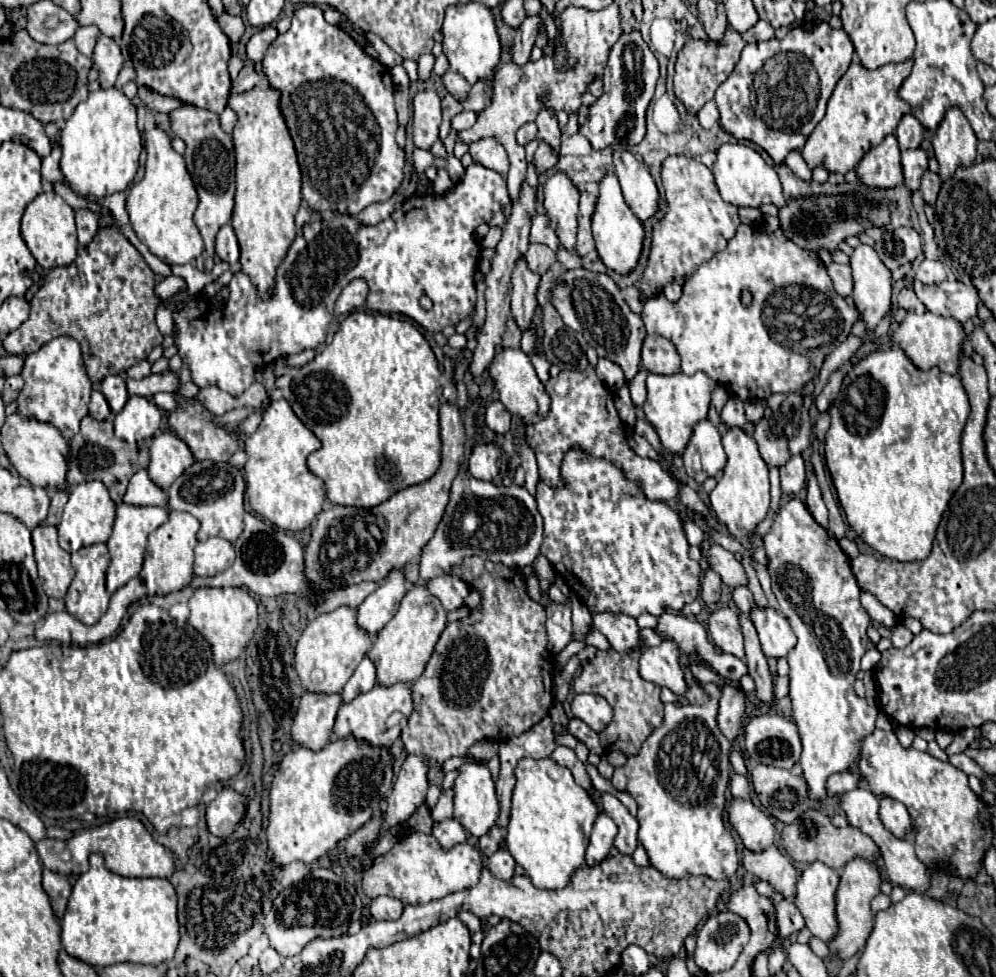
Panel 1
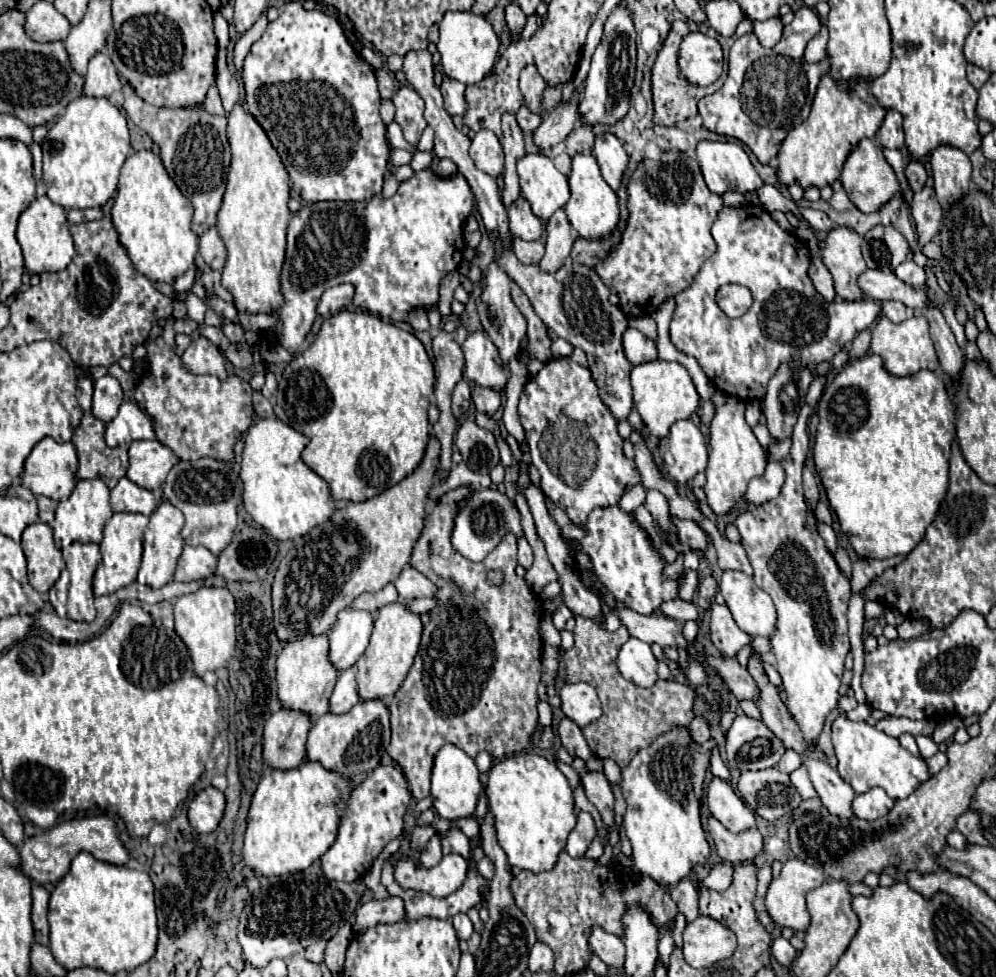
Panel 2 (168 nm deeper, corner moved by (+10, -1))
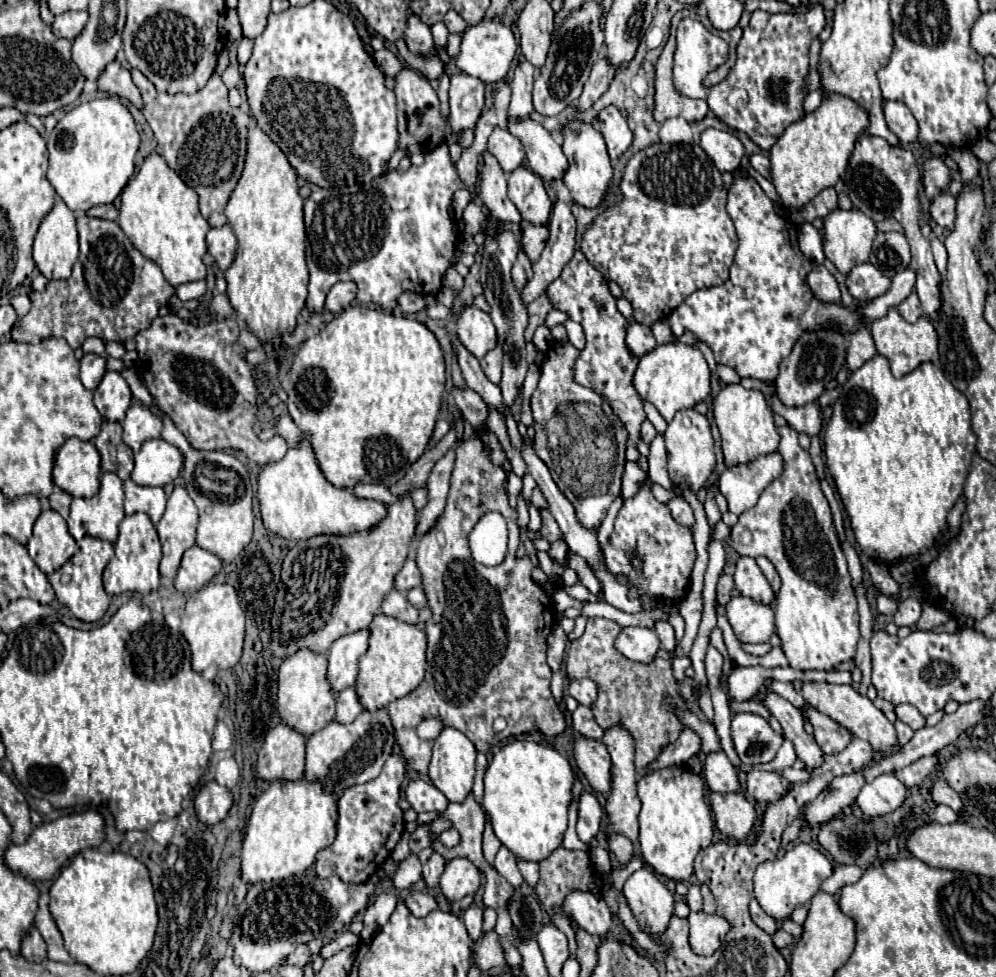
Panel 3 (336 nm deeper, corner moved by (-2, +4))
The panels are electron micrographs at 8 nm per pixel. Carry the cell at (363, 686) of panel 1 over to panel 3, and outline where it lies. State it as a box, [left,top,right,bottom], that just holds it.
[334,688,364,724]

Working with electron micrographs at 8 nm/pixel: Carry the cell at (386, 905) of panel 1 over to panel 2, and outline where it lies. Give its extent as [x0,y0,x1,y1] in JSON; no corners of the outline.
[354,897,404,933]

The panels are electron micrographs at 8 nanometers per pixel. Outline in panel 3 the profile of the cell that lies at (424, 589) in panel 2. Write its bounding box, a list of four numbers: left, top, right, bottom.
[394,558,420,592]

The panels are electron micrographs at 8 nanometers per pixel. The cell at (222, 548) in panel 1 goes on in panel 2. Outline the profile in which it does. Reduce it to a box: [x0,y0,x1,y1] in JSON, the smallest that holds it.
[174,545,218,581]

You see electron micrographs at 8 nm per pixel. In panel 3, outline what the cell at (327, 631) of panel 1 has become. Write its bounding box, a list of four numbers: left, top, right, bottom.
[278,650,336,736]

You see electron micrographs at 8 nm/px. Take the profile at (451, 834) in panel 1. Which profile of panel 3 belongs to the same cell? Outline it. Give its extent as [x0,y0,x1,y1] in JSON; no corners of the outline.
[424,854,446,888]

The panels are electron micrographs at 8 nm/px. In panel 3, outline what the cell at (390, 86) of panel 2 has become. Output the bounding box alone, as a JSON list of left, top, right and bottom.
[372,48,402,76]

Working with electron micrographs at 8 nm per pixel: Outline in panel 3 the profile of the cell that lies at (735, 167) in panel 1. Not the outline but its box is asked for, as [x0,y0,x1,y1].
[700,128,744,172]

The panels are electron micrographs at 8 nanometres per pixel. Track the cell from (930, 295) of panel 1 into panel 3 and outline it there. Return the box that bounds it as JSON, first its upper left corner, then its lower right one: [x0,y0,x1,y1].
[846,264,890,302]

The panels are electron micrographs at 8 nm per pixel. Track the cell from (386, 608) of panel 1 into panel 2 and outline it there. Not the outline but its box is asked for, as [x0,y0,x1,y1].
[330,609,374,671]

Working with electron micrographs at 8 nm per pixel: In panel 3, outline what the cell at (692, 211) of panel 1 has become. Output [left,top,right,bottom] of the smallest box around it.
[580,144,738,326]

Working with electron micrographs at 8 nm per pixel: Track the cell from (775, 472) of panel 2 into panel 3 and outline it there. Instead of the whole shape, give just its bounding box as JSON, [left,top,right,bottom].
[718,452,782,516]

